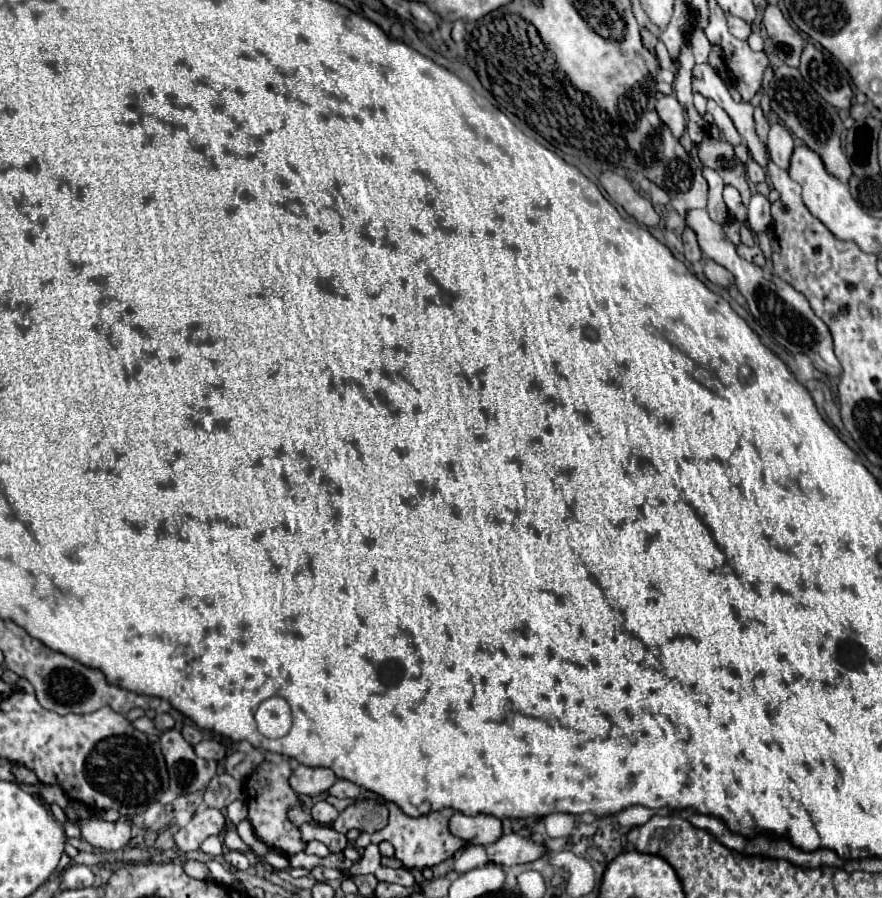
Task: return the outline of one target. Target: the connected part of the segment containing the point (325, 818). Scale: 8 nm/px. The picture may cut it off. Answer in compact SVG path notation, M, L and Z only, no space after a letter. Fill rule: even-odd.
M316 802L314 806L312 806L312 818L314 818L314 822L318 822L318 824L324 824L324 826L330 826L334 820L336 820L336 816L338 816L338 810L332 806L332 804L328 804L328 802Z

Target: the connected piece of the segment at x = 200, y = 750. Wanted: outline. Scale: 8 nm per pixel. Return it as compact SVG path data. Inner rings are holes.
M212 738L210 740L202 740L198 746L194 746L194 750L204 760L220 762L220 760L226 758L226 748L218 740L212 740Z

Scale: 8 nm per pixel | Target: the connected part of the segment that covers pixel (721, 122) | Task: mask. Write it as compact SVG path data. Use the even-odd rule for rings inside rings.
M708 100L708 112L714 116L714 124L720 128L724 140L730 142L732 146L738 146L738 144L742 142L742 138L740 138L740 134L736 132L730 116L728 116L716 102L712 102L712 100Z

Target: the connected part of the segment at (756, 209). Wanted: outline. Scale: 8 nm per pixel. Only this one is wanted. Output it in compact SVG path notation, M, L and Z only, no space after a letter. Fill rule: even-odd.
M754 194L750 204L748 204L748 228L752 232L762 232L770 226L772 216L770 216L770 202L766 196Z

